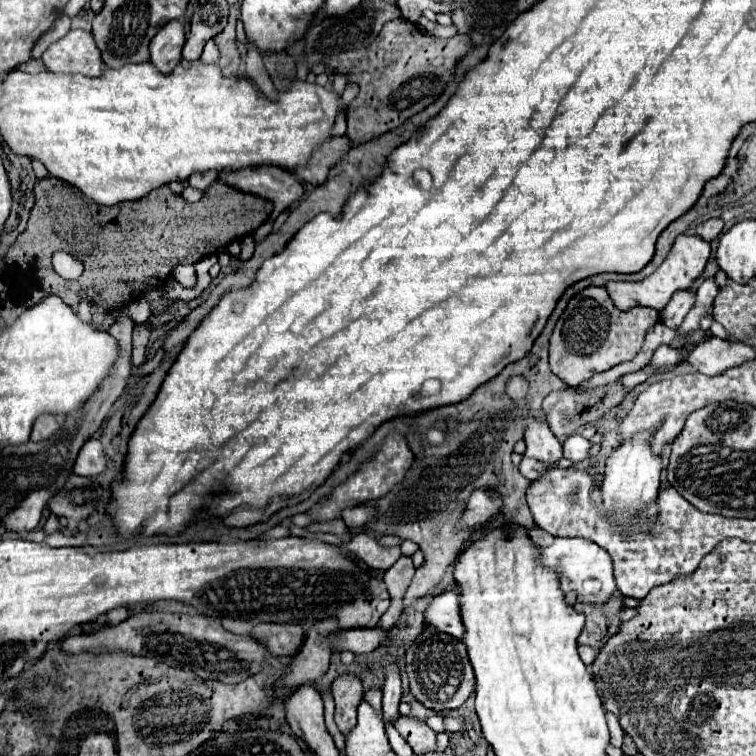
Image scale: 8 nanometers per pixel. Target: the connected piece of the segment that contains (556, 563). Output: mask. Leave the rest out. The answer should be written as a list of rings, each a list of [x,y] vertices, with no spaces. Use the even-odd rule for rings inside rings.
[[[555,538],[551,546],[541,548],[537,562],[545,568],[555,570],[557,576],[559,576],[561,590],[565,594],[577,592],[577,602],[581,602],[581,604],[601,604],[601,602],[607,602],[609,598],[613,598],[613,594],[617,592],[611,556],[591,540],[585,540],[585,538]]]

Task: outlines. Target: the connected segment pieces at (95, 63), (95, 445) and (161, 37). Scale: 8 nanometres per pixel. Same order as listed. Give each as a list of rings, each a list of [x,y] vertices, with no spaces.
[[[71,30],[67,36],[51,44],[41,58],[49,72],[101,76],[105,70],[101,50],[97,50],[93,34],[87,30]]]
[[[91,438],[89,442],[85,442],[83,450],[79,452],[73,472],[77,476],[97,476],[105,470],[107,470],[107,458],[103,452],[103,444],[99,440]]]
[[[173,20],[165,24],[157,36],[153,36],[149,52],[151,52],[151,62],[161,70],[161,72],[171,72],[179,60],[181,60],[181,50],[185,44],[185,28],[179,20]]]

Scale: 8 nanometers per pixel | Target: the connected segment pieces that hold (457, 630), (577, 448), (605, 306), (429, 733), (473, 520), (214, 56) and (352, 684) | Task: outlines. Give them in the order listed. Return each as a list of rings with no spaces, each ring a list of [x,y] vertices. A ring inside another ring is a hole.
[[[449,590],[439,596],[427,606],[425,618],[429,624],[433,624],[437,630],[447,632],[455,638],[465,636],[465,626],[461,622],[461,604],[459,604],[459,590]]]
[[[571,434],[571,436],[563,442],[563,454],[565,454],[565,458],[569,458],[573,464],[579,464],[579,462],[589,460],[589,450],[591,450],[591,442],[585,440],[581,434]]]
[[[587,286],[577,292],[561,318],[555,324],[555,334],[551,334],[551,370],[567,386],[579,386],[593,374],[613,368],[619,362],[633,360],[643,346],[645,334],[659,322],[659,310],[645,306],[635,306],[633,310],[617,310],[601,286]]]
[[[399,716],[395,720],[395,728],[409,742],[415,754],[425,754],[435,750],[435,732],[423,720],[413,716]]]
[[[475,490],[467,502],[467,510],[459,520],[459,524],[465,528],[471,528],[471,526],[485,528],[485,524],[489,524],[489,520],[499,512],[499,506],[501,502],[495,492]]]
[[[209,40],[209,42],[205,44],[205,50],[203,50],[203,54],[201,54],[201,60],[203,60],[203,62],[217,62],[217,60],[219,60],[219,50],[217,50],[215,40]]]
[[[341,674],[333,684],[335,698],[335,724],[343,736],[347,736],[357,724],[357,706],[363,696],[363,682],[353,674]]]

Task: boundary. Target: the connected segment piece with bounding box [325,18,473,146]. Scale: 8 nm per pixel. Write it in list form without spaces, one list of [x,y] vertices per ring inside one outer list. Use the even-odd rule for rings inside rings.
[[[397,18],[393,22],[387,22],[381,28],[381,34],[375,38],[371,46],[327,58],[325,64],[329,66],[329,72],[351,72],[349,82],[359,84],[359,96],[353,100],[353,104],[349,104],[349,112],[347,112],[347,136],[353,140],[353,146],[379,138],[381,134],[401,126],[405,120],[409,120],[411,116],[419,114],[429,104],[433,104],[433,100],[441,96],[445,86],[453,82],[451,74],[455,72],[457,62],[471,50],[473,50],[473,42],[469,42],[465,34],[455,34],[453,38],[447,38],[447,40],[435,38],[435,36],[423,34],[417,24]]]

